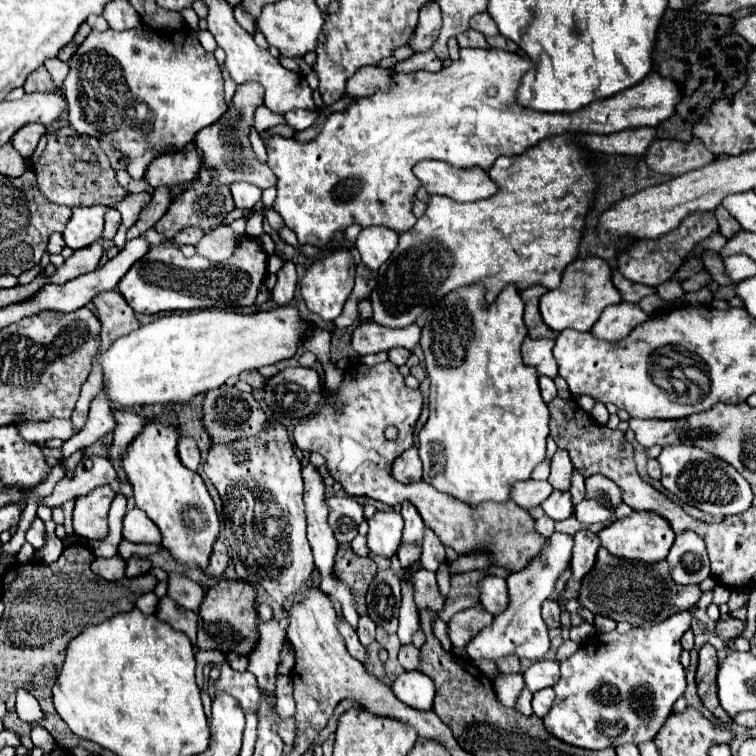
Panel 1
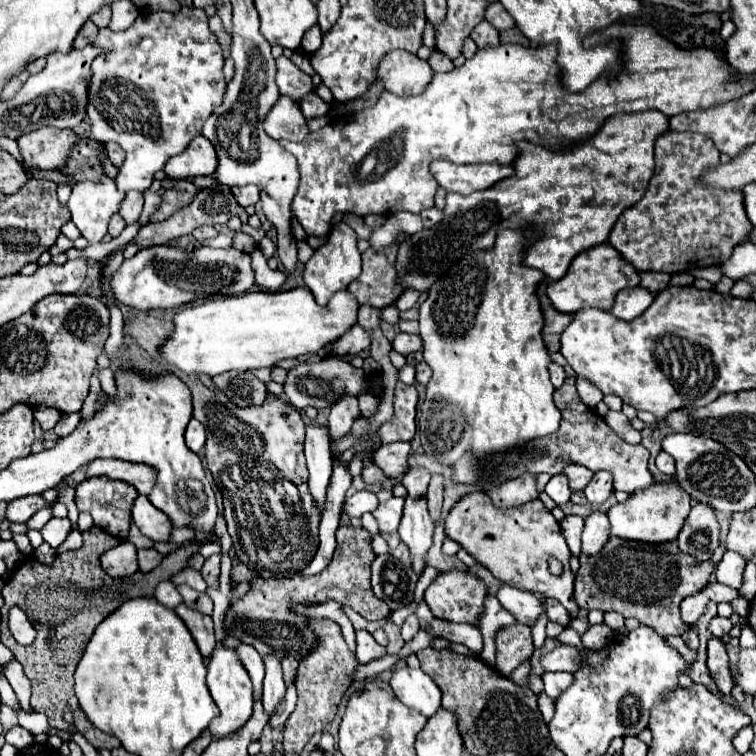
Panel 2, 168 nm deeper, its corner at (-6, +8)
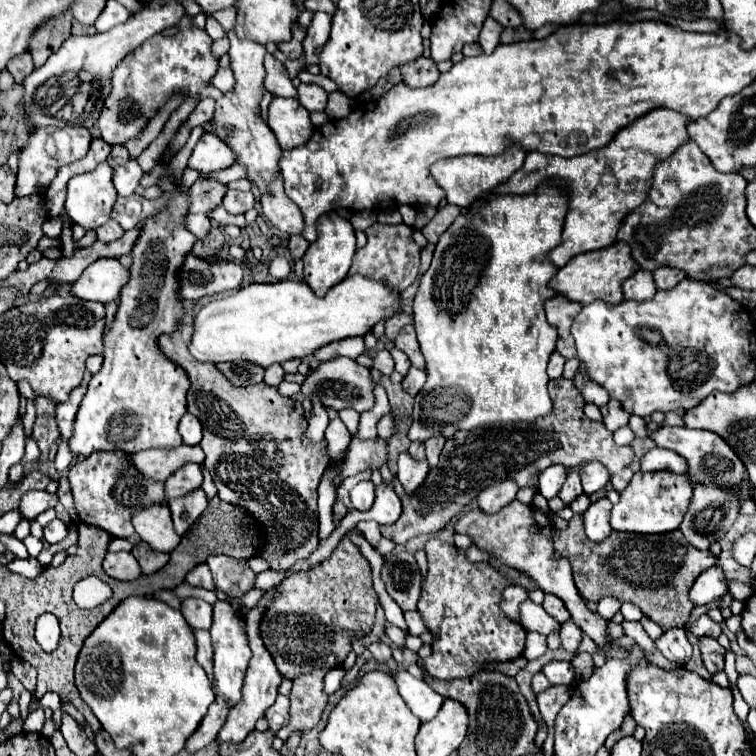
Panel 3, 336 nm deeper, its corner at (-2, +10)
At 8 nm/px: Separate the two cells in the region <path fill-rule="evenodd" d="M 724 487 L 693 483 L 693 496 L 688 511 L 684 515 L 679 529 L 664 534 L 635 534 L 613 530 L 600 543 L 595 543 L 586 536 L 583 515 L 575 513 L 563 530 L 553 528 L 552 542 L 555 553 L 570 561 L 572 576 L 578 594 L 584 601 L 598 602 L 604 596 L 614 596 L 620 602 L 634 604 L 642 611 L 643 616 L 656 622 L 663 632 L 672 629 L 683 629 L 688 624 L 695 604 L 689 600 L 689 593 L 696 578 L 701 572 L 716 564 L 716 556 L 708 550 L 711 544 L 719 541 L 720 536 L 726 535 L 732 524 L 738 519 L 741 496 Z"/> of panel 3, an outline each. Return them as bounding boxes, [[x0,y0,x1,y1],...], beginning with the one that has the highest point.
[[679,483,741,551],[552,513,716,632]]

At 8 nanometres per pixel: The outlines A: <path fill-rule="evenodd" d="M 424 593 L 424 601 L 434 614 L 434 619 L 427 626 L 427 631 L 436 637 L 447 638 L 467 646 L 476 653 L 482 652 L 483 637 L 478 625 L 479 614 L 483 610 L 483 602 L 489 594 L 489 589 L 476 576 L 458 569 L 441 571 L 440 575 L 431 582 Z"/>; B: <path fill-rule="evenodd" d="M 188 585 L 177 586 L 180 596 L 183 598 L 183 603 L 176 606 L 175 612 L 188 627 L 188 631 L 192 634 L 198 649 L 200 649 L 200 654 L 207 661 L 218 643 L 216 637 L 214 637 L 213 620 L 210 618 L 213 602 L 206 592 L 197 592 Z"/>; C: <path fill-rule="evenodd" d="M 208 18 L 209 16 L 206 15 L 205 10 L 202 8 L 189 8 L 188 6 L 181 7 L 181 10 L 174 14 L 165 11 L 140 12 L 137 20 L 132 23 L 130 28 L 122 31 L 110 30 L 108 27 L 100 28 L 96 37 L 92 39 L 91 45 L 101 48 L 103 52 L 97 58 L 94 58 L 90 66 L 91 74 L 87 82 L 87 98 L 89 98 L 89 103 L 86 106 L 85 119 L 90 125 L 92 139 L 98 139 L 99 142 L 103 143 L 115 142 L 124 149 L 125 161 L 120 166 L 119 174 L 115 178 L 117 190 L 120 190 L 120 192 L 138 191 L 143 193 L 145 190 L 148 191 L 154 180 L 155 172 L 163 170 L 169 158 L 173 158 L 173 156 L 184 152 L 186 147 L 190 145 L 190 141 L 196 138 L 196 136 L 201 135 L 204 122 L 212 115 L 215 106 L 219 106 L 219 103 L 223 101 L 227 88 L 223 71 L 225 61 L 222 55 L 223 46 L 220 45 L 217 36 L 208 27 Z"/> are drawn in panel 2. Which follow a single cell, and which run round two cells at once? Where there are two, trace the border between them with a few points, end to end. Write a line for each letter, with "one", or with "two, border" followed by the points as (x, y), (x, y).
A: two, border (434, 617), (455, 622), (476, 625)
B: two, border (183, 603), (196, 609), (209, 615)
C: one

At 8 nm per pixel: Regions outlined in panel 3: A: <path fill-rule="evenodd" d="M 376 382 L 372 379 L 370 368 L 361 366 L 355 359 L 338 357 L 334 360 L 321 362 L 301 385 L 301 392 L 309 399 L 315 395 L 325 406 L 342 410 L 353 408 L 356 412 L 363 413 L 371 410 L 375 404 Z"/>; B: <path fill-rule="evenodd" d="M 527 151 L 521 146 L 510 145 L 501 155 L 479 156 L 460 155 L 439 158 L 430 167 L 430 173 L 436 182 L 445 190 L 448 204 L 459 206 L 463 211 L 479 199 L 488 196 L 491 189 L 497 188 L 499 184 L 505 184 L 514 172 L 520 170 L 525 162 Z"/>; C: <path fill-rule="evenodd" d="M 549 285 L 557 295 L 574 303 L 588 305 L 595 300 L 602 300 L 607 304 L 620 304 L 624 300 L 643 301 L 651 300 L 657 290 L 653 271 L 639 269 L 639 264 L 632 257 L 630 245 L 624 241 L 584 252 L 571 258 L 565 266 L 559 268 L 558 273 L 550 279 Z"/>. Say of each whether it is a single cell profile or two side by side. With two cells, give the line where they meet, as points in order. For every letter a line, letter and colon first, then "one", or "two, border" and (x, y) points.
A: one
B: one
C: two, border (638, 268), (622, 283), (622, 293), (625, 299)

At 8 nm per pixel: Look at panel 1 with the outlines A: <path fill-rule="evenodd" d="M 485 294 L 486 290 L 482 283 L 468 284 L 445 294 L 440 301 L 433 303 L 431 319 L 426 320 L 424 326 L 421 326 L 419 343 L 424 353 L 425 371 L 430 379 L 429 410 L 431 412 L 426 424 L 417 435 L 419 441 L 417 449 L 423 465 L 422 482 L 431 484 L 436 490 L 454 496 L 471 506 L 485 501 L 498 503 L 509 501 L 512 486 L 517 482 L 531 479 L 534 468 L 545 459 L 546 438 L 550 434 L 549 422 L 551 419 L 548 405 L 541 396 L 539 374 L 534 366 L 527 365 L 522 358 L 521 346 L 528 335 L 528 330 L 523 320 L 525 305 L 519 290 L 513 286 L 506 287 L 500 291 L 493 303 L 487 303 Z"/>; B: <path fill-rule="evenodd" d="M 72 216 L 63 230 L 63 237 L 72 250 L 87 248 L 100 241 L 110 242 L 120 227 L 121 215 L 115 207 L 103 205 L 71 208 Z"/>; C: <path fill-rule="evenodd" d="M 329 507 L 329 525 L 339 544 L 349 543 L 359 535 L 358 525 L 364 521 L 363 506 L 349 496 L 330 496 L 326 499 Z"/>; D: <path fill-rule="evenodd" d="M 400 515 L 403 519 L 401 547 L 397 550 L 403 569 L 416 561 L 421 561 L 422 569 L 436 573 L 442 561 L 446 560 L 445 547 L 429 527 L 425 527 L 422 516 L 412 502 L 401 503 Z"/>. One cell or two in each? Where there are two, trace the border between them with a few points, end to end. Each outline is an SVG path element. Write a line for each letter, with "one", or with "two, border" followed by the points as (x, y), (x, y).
A: one
B: two, border (109, 207), (103, 217), (102, 237)
C: one
D: two, border (425, 527), (422, 544), (419, 560)

